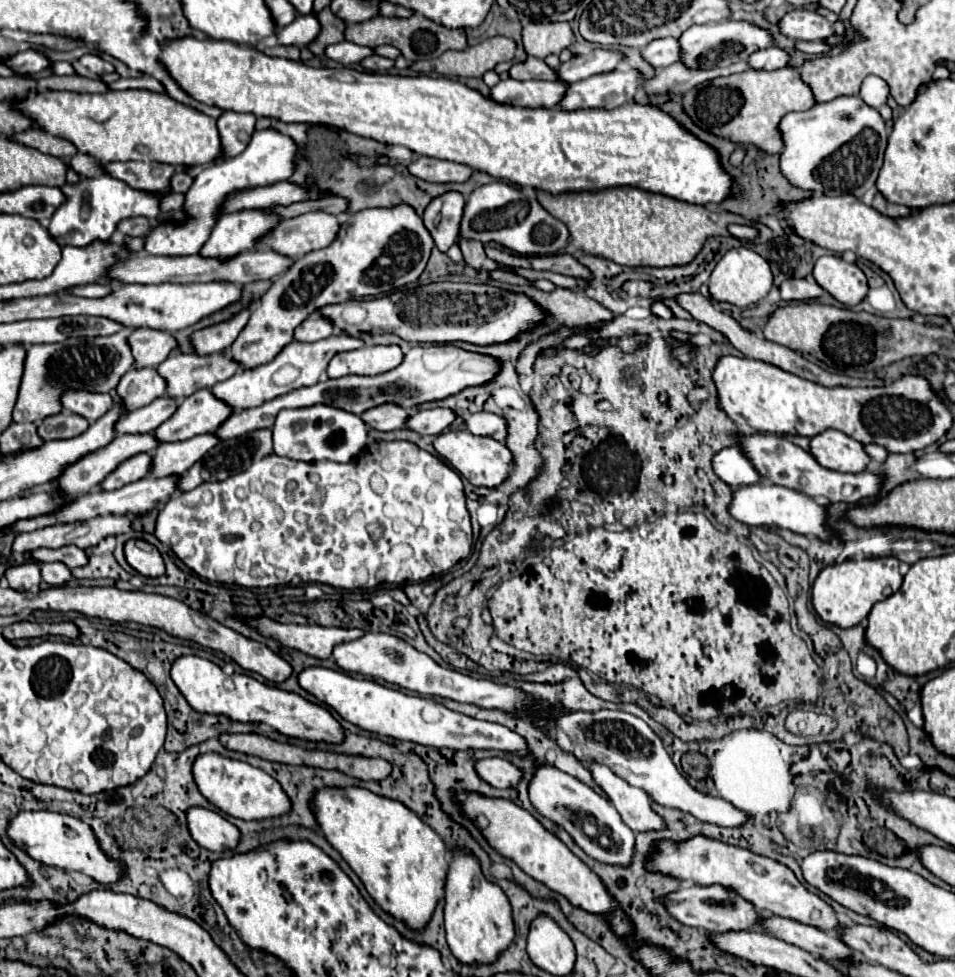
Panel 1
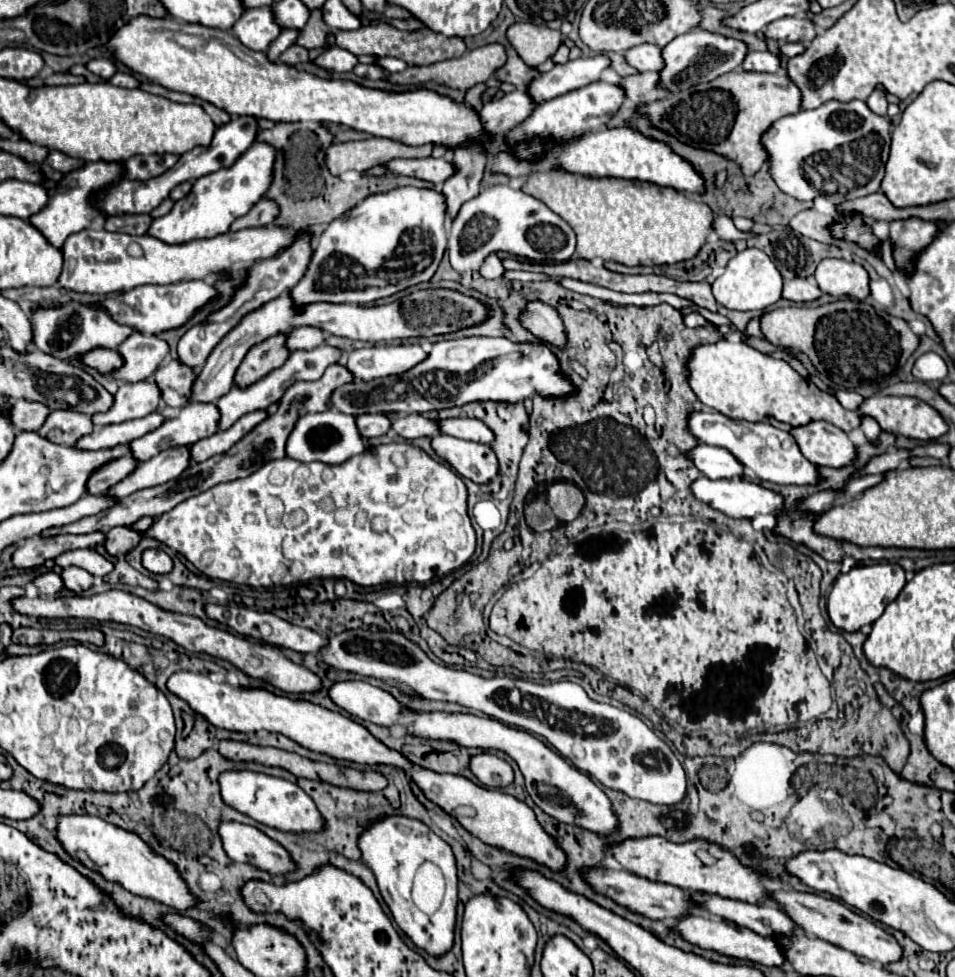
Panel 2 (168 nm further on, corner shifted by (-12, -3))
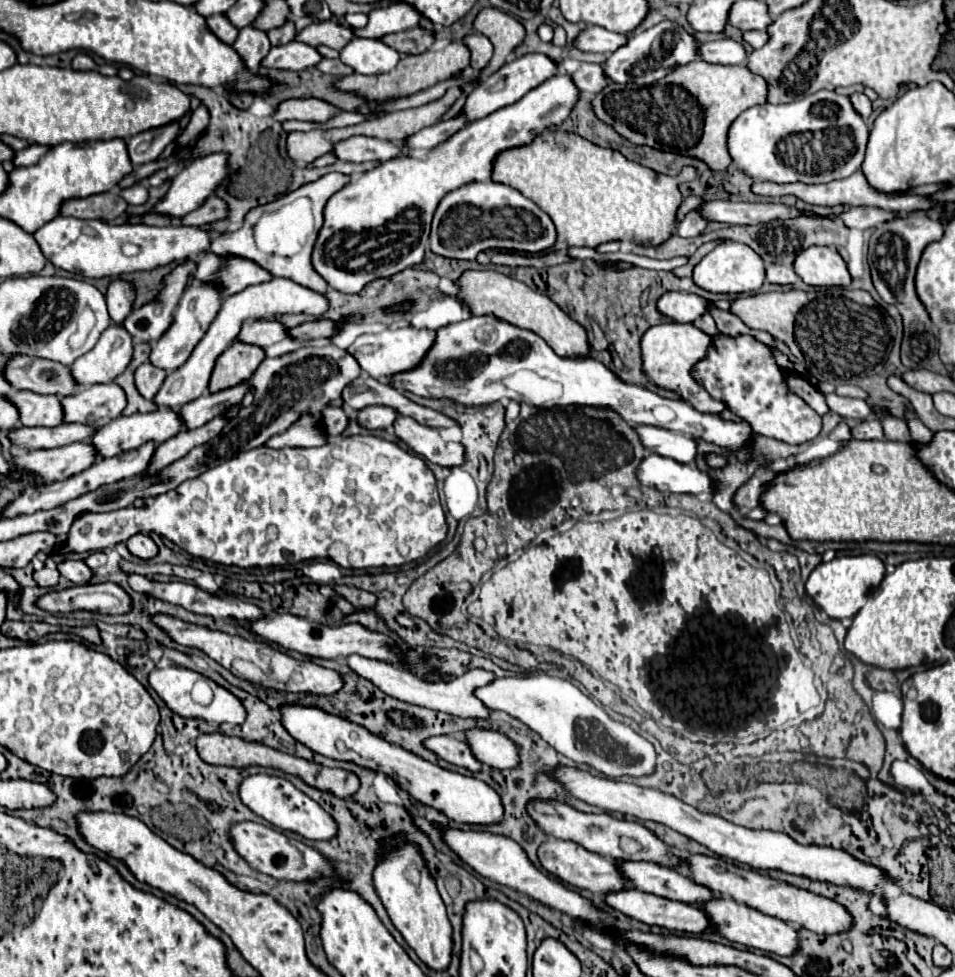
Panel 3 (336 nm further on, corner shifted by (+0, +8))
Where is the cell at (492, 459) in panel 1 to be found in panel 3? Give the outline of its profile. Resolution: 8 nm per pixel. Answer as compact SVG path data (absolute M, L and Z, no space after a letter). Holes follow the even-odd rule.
M399 416L393 424L395 434L413 448L419 456L435 462L439 466L463 466L465 464L465 446L461 442L447 442L437 428L423 426L407 416Z

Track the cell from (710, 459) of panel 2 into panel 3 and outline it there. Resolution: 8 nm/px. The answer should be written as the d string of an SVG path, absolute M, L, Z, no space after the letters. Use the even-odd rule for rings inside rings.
M635 428L651 454L673 458L681 464L695 464L697 442L691 436L685 436L683 432L667 432L665 428Z

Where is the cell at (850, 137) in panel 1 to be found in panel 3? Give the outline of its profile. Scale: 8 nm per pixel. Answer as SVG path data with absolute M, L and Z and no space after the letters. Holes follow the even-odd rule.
M819 90L789 104L761 104L743 112L729 132L733 162L751 178L775 184L825 184L849 178L863 164L869 140L865 120L855 112L849 96ZM813 134L813 136L795 136Z

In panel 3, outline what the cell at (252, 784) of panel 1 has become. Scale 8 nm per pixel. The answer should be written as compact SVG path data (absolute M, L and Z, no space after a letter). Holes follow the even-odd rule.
M273 774L247 776L239 784L239 798L249 810L253 810L257 816L265 818L269 824L281 830L297 832L303 838L311 838L311 840L329 840L337 834L335 820L315 800L311 800L307 794L297 790L289 780L281 776L273 776Z

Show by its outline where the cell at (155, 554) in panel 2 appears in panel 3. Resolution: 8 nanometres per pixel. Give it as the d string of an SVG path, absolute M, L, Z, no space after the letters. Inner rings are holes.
M135 534L135 536L131 536L129 540L127 540L127 548L129 548L129 552L133 554L133 556L137 556L137 558L141 558L141 560L151 560L151 558L155 558L157 556L157 544L149 538L149 536L145 536L145 534Z

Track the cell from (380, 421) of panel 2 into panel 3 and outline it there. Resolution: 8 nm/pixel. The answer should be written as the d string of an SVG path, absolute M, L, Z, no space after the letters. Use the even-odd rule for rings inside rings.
M337 406L323 408L323 420L327 420L327 432L331 432L331 436L339 436L349 426L349 416Z

